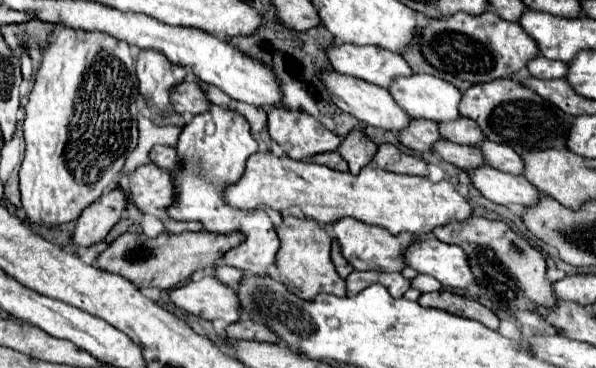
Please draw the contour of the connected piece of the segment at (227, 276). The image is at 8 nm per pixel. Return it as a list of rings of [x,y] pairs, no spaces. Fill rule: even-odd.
[[[220,264],[216,268],[216,276],[222,278],[222,282],[228,282],[228,286],[238,286],[238,282],[246,276],[244,270],[238,270],[238,268],[232,268],[232,266],[226,266],[226,264]]]

